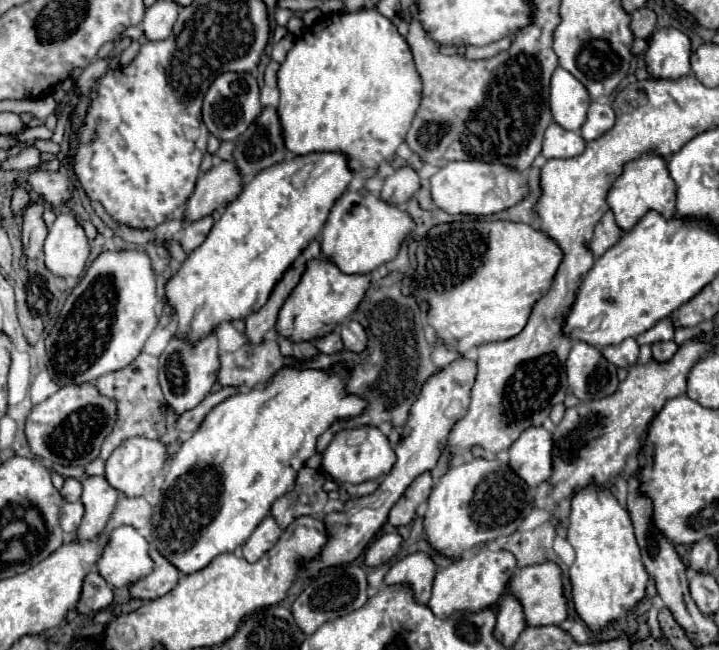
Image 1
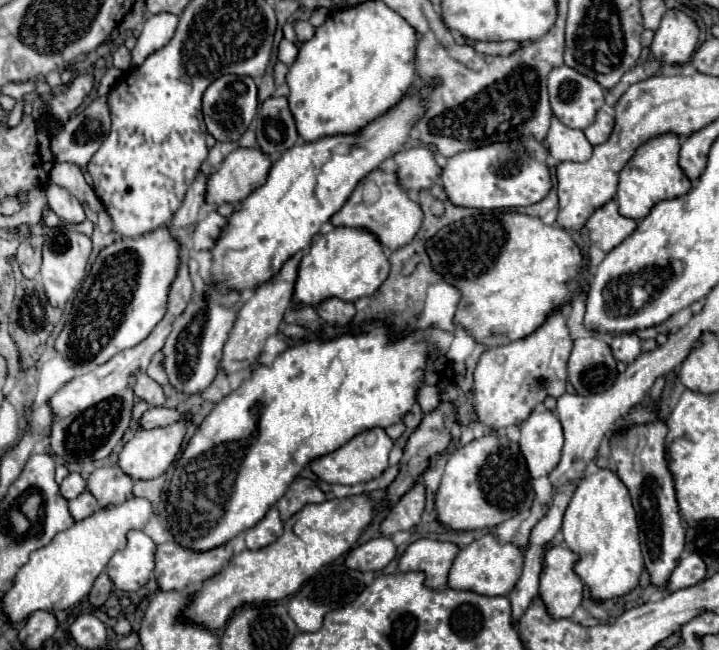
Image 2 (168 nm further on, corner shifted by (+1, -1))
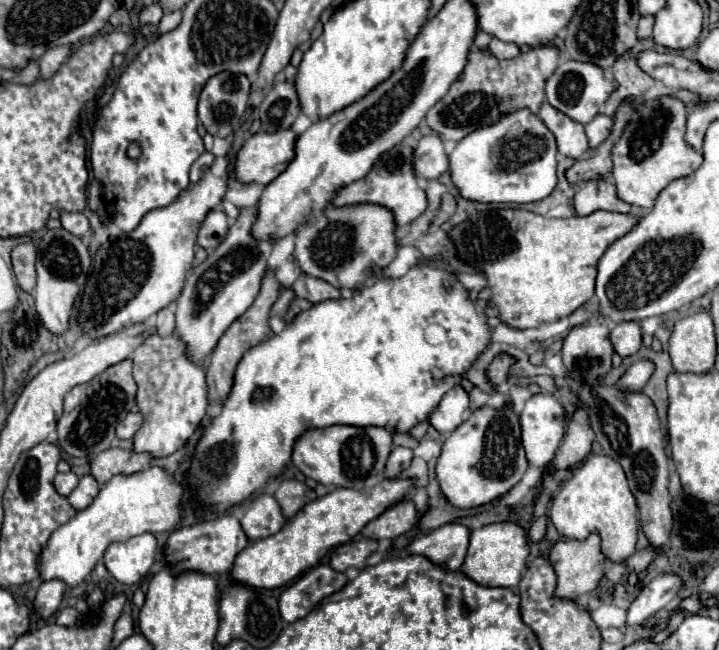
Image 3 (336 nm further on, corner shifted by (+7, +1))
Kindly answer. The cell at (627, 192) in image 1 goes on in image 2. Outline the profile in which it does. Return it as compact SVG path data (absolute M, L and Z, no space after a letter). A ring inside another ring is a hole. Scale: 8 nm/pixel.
M672 132L650 138L634 152L634 156L620 170L616 202L620 206L622 216L642 220L646 218L646 214L650 214L654 204L666 198L678 198L692 188L690 178L684 174L684 170L678 164L678 152L680 152L680 138Z

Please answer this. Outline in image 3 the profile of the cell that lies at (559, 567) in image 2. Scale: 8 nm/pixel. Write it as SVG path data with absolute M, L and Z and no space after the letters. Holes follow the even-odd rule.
M590 534L586 540L560 540L548 552L548 562L552 564L558 584L554 590L556 598L570 598L576 600L580 594L592 592L606 570L606 558L600 552L600 536Z

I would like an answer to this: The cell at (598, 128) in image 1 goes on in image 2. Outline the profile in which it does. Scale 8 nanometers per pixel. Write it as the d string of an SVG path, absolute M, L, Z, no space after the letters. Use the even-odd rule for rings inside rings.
M600 110L596 116L596 122L592 126L588 126L584 130L584 134L590 140L590 144L596 146L596 144L602 144L608 140L608 136L612 134L612 128L614 128L614 118L610 114L606 114L604 110Z

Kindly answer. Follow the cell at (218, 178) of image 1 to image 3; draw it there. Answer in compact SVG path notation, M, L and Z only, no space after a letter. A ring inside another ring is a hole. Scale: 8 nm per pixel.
M278 130L274 134L258 132L250 136L236 154L236 162L234 162L236 180L242 184L260 184L260 186L266 186L268 182L272 182L294 158L294 140L296 140L296 134L292 130Z

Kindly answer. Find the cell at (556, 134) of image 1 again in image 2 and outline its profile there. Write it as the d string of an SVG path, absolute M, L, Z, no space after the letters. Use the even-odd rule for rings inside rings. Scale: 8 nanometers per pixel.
M556 116L552 118L546 142L550 154L560 162L564 160L584 162L592 156L592 144L586 140L584 132L564 126Z

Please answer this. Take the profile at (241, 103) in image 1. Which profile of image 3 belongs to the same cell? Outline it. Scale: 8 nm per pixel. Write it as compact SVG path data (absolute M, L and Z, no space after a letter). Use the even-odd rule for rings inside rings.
M220 72L212 76L206 86L202 88L200 100L198 100L198 118L212 136L228 138L234 134L234 130L240 126L240 118L246 112L248 106L248 94L250 94L250 82L244 74L232 74L232 72Z

